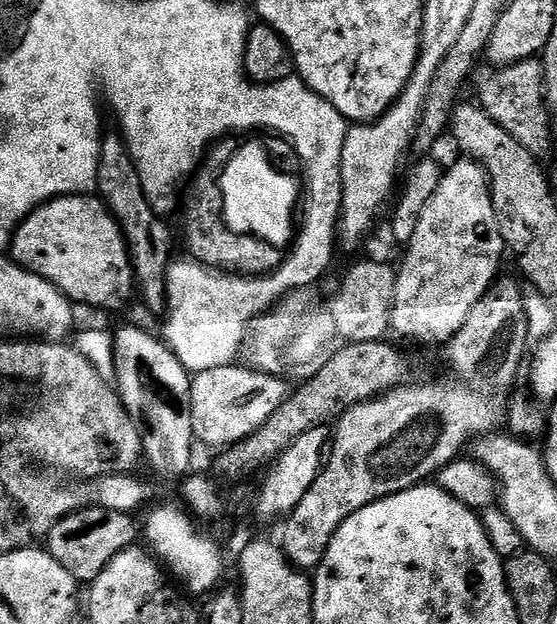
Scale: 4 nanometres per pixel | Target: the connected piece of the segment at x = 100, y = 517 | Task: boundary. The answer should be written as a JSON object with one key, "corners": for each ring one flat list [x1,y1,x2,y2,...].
{"corners":[[87,506,68,514,56,526,52,526,45,537,45,547,79,582,93,582,98,575,124,550,135,547,140,540,140,524,129,512,117,512,99,506]]}

